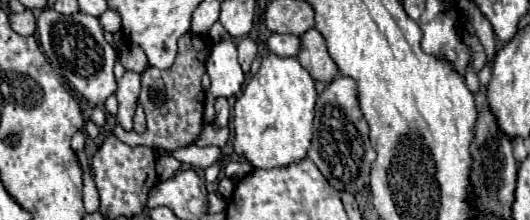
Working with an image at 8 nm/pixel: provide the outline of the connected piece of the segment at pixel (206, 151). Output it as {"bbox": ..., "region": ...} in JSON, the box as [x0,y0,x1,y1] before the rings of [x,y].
{"bbox":[156,144,220,168],"region":[[[190,144],[186,148],[180,148],[176,152],[160,152],[156,150],[158,154],[170,154],[174,158],[178,158],[180,162],[186,162],[186,164],[192,164],[196,168],[208,168],[212,166],[218,158],[220,158],[220,148],[216,146],[208,146],[208,148],[198,148],[196,144]]]}

